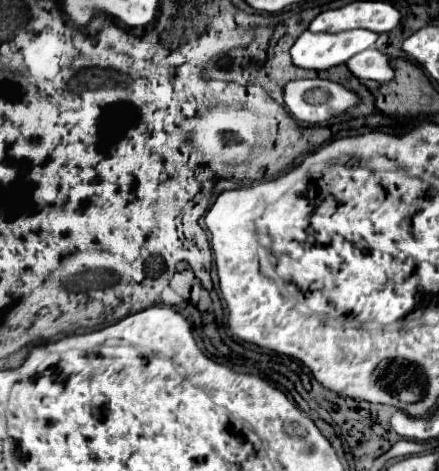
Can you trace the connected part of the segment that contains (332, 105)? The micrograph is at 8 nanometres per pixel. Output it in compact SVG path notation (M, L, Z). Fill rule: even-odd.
M297 79L297 81L289 81L285 85L285 105L289 109L289 113L297 119L297 121L305 121L309 125L323 125L327 123L333 115L341 115L353 107L357 107L361 103L359 95L351 89L347 89L341 83L329 81L329 79Z

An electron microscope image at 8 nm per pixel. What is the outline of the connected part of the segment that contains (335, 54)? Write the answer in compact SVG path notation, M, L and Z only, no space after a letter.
M355 29L349 33L311 33L303 31L291 47L291 57L303 69L329 69L347 63L353 55L371 49L379 39L377 33Z

